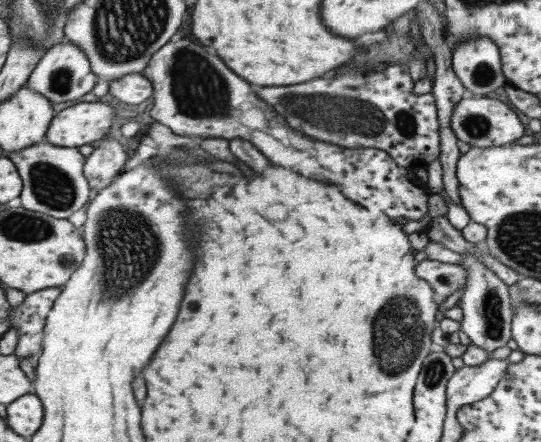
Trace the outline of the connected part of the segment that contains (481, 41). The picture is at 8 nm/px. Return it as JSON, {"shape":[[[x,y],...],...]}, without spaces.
{"shape":[[[475,36],[461,40],[454,45],[451,52],[452,70],[464,85],[467,95],[485,96],[489,91],[493,91],[506,83],[506,78],[500,68],[498,47],[488,37]]]}

